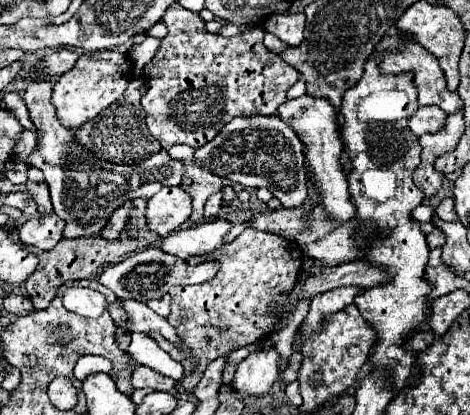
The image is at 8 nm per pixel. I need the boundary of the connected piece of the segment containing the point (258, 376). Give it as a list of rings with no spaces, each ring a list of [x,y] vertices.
[[[277,348],[259,350],[241,360],[233,378],[233,386],[239,392],[239,396],[245,398],[255,394],[265,394],[281,374],[279,364],[281,364],[281,354],[277,352]]]

